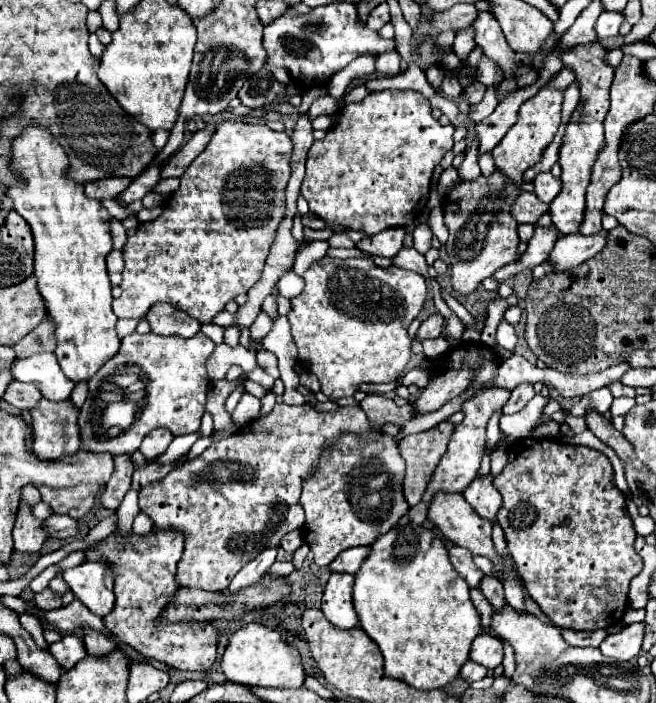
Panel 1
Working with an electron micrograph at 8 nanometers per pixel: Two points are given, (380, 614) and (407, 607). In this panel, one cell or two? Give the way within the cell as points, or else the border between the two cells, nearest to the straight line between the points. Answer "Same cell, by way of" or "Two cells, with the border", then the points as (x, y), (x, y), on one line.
Same cell, by way of (390, 620), (399, 624)

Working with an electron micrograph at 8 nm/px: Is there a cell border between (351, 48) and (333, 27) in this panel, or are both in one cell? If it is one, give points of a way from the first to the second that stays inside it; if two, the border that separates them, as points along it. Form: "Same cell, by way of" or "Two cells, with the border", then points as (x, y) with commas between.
Same cell, by way of (328, 39)

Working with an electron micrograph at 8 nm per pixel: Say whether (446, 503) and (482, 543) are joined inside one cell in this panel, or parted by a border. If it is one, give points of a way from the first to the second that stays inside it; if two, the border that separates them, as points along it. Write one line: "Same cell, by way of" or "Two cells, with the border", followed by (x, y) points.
Same cell, by way of (463, 522)

